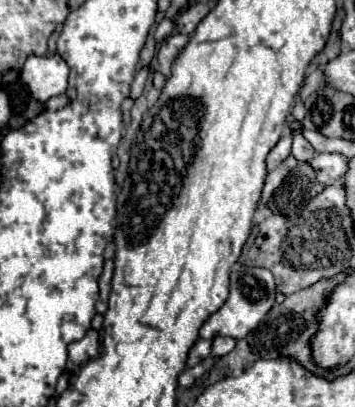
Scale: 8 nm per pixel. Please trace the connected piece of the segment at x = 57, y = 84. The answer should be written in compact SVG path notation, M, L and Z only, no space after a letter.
M31 55L21 69L21 81L27 85L31 97L37 101L49 101L51 97L63 95L67 91L67 79L69 67L59 55Z

